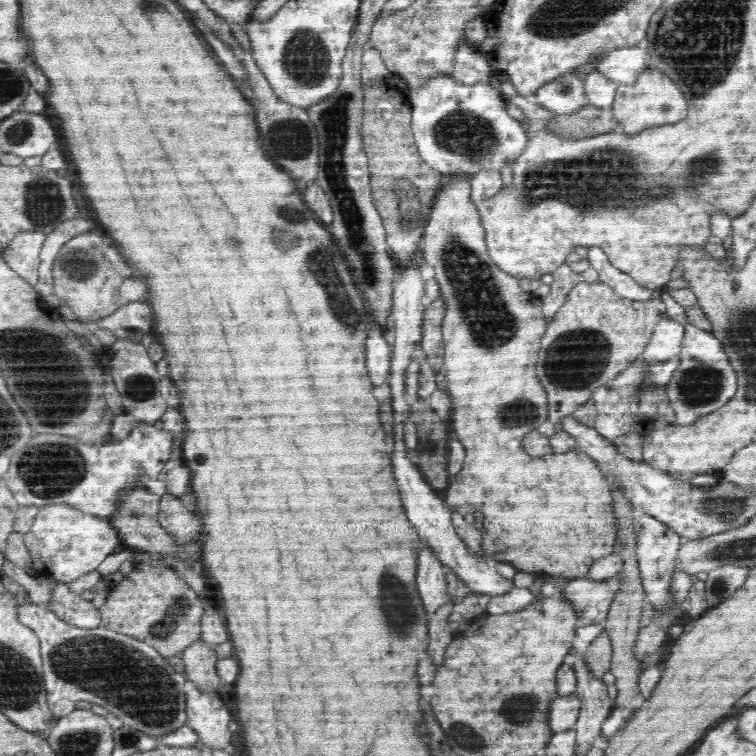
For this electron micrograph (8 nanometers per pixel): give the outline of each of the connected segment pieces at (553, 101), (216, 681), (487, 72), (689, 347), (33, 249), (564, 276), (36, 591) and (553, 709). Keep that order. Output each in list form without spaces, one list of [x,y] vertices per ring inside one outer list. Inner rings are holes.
[[[568,73],[537,88],[531,98],[555,115],[572,114],[589,104],[584,87],[578,75]]]
[[[198,640],[184,649],[180,658],[184,661],[190,682],[194,682],[200,691],[216,693],[222,682],[216,668],[219,658],[208,646],[210,645]]]
[[[464,42],[458,45],[452,76],[462,84],[473,85],[480,82],[488,84],[492,81],[494,74],[486,58]]]
[[[664,292],[660,294],[659,297],[665,303],[666,316],[670,318],[675,317],[675,319],[684,322],[685,335],[682,339],[681,351],[678,354],[680,366],[676,369],[676,372],[674,372],[672,378],[667,382],[666,390],[668,390],[668,398],[670,398],[671,407],[674,408],[675,424],[688,426],[688,424],[698,422],[702,416],[706,416],[706,414],[710,414],[710,412],[722,408],[722,406],[736,394],[737,374],[733,366],[729,363],[728,355],[724,352],[720,340],[718,340],[711,332],[706,332],[705,330],[696,328],[693,324],[685,322],[683,314],[686,309],[678,305],[674,299],[672,299],[669,292]]]
[[[20,232],[1,252],[4,261],[34,287],[39,279],[39,252],[47,232]]]
[[[566,263],[559,266],[551,274],[553,276],[553,282],[550,285],[550,291],[542,301],[543,313],[547,323],[564,306],[564,302],[568,298],[568,293],[583,280],[581,274],[568,268]]]
[[[8,560],[3,564],[2,571],[8,578],[24,586],[32,603],[43,606],[52,600],[52,588],[56,586],[57,581],[44,577],[43,583],[40,583],[40,581],[34,579],[34,576],[29,575],[25,570],[18,568],[13,562]]]
[[[575,692],[556,697],[550,703],[550,713],[548,713],[547,721],[551,732],[564,732],[574,728],[580,708],[582,708],[581,700]]]

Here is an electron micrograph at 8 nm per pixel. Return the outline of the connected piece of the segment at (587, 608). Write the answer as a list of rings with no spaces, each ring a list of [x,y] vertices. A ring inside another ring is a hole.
[[[621,576],[594,582],[586,577],[570,579],[563,584],[560,596],[569,600],[577,614],[577,626],[598,624],[604,620],[616,592],[621,587]]]

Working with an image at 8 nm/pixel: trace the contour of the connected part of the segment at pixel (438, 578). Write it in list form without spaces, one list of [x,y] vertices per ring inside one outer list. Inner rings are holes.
[[[426,545],[426,550],[418,558],[418,574],[416,574],[416,586],[420,592],[420,598],[424,602],[425,611],[431,615],[444,603],[448,602],[446,566],[442,564],[431,548]]]

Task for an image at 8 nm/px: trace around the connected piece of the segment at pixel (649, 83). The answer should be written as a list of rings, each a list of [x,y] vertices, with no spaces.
[[[648,67],[638,75],[634,84],[619,85],[612,111],[619,122],[619,129],[634,135],[647,128],[680,122],[688,114],[688,101],[668,75],[656,67]]]

